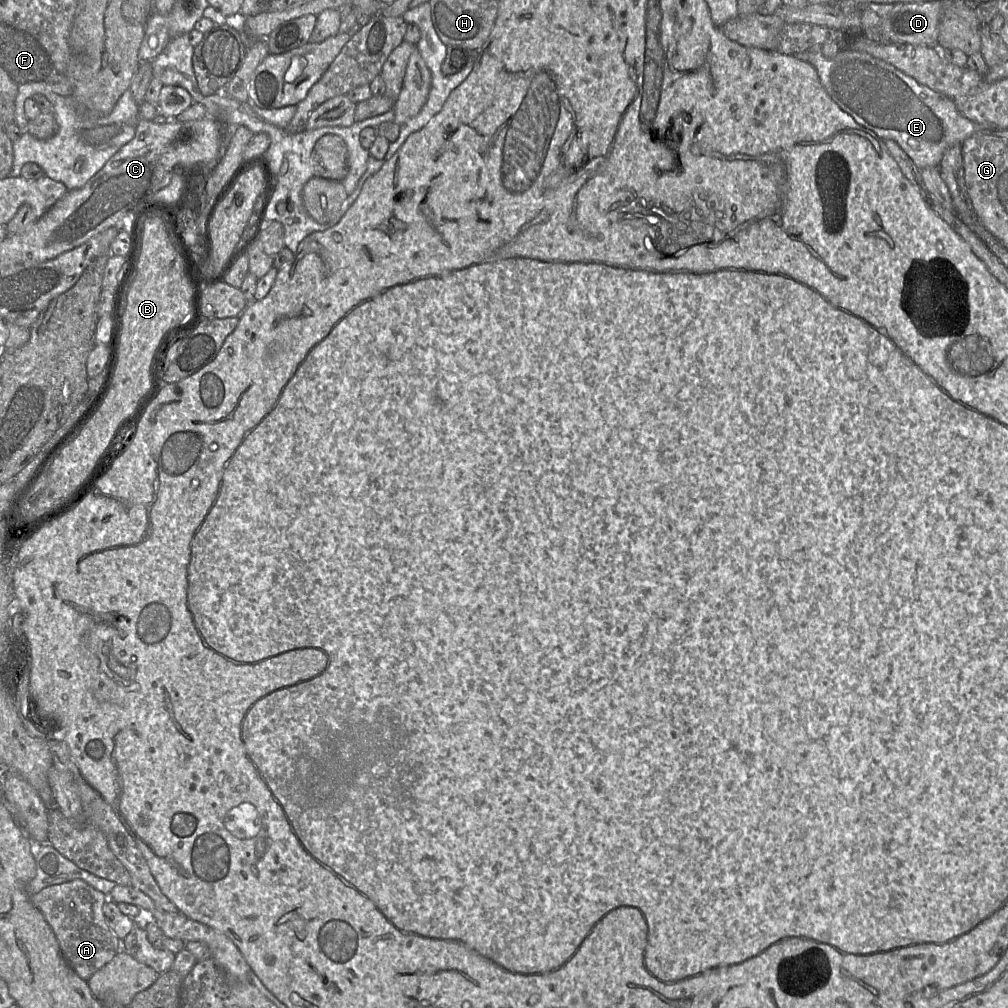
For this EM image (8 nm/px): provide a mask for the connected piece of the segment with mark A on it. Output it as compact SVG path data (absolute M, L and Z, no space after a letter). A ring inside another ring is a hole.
M80 879L48 886L31 896L32 904L52 928L64 959L85 981L119 952L121 940L110 930L103 913L107 899L104 893Z

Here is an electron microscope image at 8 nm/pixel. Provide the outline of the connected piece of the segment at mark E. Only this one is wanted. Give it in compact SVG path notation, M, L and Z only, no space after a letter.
M810 49L794 55L815 67L823 87L844 112L880 139L895 141L919 170L927 167L939 168L944 153L950 147L962 145L975 132L985 128L965 118L949 97L918 83L891 64L865 52L844 49L834 58L826 58L821 49Z

